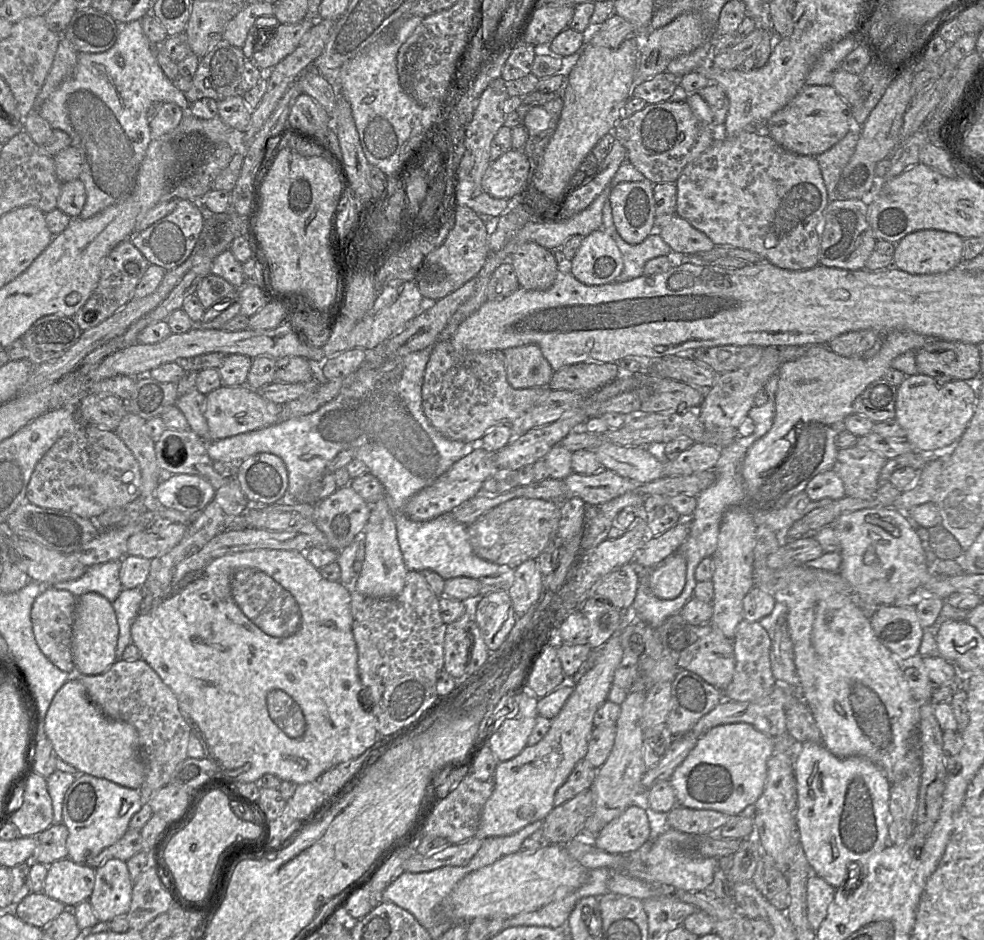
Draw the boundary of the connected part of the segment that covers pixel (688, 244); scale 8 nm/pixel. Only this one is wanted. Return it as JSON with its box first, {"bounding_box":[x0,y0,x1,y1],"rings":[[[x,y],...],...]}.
{"bounding_box":[656,214,715,255],"rings":[[[676,214],[658,223],[656,232],[670,246],[674,255],[708,252],[715,247],[715,244],[706,234]]]}

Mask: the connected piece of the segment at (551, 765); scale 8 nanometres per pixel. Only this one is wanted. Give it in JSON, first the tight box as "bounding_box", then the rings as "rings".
{"bounding_box":[475,629,623,839],"rings":[[[619,629],[604,645],[595,649],[598,653],[596,664],[576,683],[559,714],[551,719],[546,735],[537,744],[527,745],[514,758],[498,763],[491,779],[493,792],[483,806],[475,837],[485,839],[514,834],[535,821],[543,821],[553,809],[557,790],[587,753],[594,714],[607,701],[614,673],[623,657],[621,634],[622,629]]]}

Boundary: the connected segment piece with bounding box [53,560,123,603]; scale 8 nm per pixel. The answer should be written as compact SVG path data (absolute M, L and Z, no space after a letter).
M121 560L96 564L90 566L80 578L56 583L53 587L67 590L76 597L88 592L96 592L113 603L123 590L119 577L120 567Z

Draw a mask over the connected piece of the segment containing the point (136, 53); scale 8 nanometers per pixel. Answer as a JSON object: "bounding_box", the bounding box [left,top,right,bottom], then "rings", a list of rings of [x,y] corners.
{"bounding_box":[33,19,191,219],"rings":[[[139,19],[127,23],[121,29],[119,29],[115,44],[107,51],[101,53],[78,53],[77,63],[71,76],[68,77],[53,93],[51,93],[39,108],[33,110],[37,111],[39,115],[50,124],[52,129],[59,129],[67,133],[71,138],[71,146],[77,148],[82,155],[83,163],[79,179],[84,183],[85,186],[86,201],[80,215],[78,216],[79,218],[88,219],[98,214],[108,206],[122,202],[136,189],[141,163],[145,157],[148,145],[153,139],[149,126],[149,119],[147,117],[147,111],[154,102],[175,103],[183,110],[187,108],[190,110],[191,106],[191,102],[187,99],[185,94],[179,90],[163,73],[156,60],[153,44],[150,43],[148,38],[143,33],[141,19]]]}

